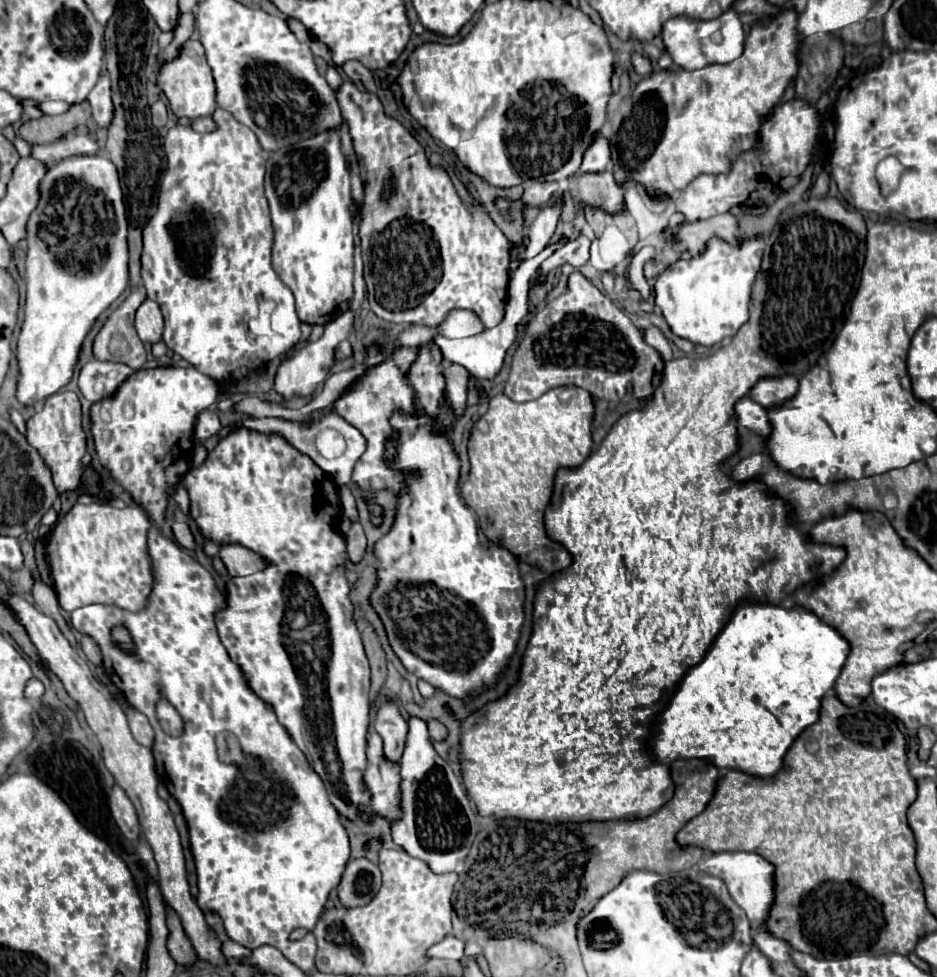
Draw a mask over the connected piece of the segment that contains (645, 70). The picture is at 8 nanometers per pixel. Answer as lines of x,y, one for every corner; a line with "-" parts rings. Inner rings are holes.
631,53
631,65
633,65
635,73
641,75
641,77
651,75
651,71
653,71
651,69
651,61
645,55
641,55
641,53

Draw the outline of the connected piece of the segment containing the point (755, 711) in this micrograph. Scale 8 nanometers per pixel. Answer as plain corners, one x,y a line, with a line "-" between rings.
745,603
717,635
705,659
687,671
681,687
661,713
653,753
661,763
673,759
699,757
715,763
719,769
731,767
749,771
757,777
771,777
781,769
781,761
795,739
809,725
819,721
821,699
835,689
835,681
851,653
851,643
813,611
793,605
779,607
771,603

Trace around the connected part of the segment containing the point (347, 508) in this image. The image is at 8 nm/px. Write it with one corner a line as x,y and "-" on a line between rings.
348,486
339,488
339,496
341,499
342,513
351,521
356,521
359,518
356,501

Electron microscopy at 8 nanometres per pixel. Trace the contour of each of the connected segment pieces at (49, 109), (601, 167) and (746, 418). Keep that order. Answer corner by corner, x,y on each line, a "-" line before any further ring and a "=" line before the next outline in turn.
43,101
39,105
39,109
45,113
45,115
61,115
69,109
69,103
65,101
=
597,135
597,143
585,151
585,159
581,163
581,173
605,173
609,161
609,143
603,135
=
745,397
741,401
737,401
737,421
739,425
755,431
761,437
769,437
771,435
771,421
767,415
767,409
761,407
759,403
755,403
751,397

